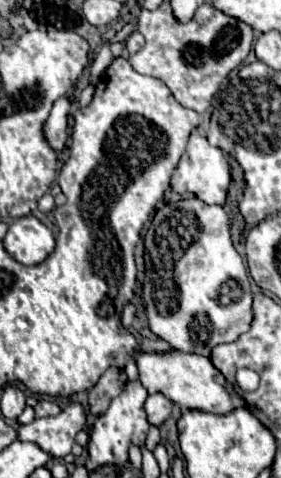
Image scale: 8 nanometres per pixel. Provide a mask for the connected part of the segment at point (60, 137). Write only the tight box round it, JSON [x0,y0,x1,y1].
[44,99,70,151]

